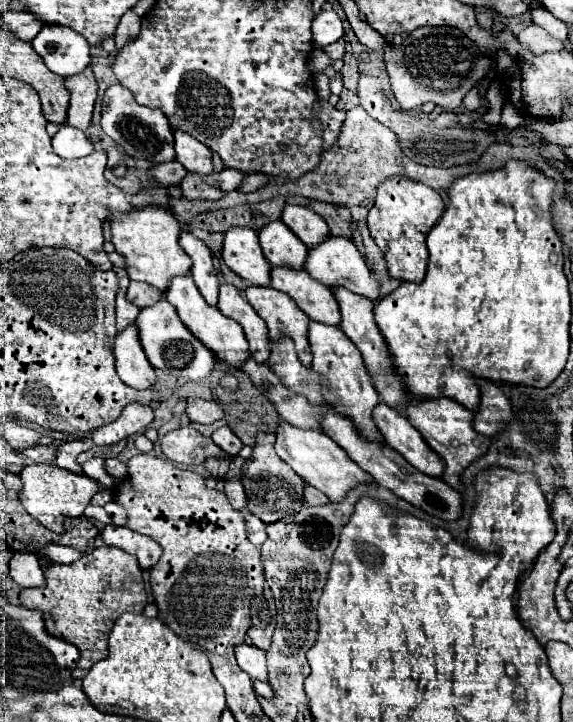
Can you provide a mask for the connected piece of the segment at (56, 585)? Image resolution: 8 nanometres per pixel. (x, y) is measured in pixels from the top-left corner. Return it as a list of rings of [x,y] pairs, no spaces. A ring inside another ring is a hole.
[[[96,547],[92,553],[80,557],[70,565],[50,565],[44,571],[46,587],[24,589],[20,603],[26,609],[40,609],[46,631],[78,647],[80,659],[72,671],[74,679],[82,679],[90,667],[108,655],[108,633],[112,623],[126,611],[142,613],[146,605],[146,591],[142,571],[134,555],[118,547]]]

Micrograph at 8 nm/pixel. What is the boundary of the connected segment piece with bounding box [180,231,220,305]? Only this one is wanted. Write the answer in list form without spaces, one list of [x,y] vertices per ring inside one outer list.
[[[190,231],[180,233],[180,247],[192,259],[190,275],[194,279],[196,287],[200,289],[200,293],[204,295],[204,299],[210,305],[216,305],[220,283],[218,283],[218,277],[216,277],[216,271],[214,271],[214,265],[212,265],[212,251],[208,249],[208,245],[204,241],[200,241]]]

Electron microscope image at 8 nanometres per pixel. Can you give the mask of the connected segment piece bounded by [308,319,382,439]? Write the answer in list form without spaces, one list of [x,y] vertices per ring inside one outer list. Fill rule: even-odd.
[[[310,319],[308,341],[312,349],[312,367],[320,375],[324,375],[324,399],[336,405],[338,413],[346,413],[346,417],[350,417],[356,427],[360,427],[362,435],[366,435],[368,439],[382,439],[372,421],[372,409],[378,405],[378,393],[370,381],[362,353],[356,349],[356,345],[344,335],[340,327],[324,325],[314,319]]]

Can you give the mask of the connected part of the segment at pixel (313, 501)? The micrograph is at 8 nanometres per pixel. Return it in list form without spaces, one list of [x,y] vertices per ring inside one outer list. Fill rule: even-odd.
[[[308,483],[304,485],[304,499],[308,505],[324,505],[326,501],[330,501],[322,491],[318,491],[316,487],[312,487]]]

